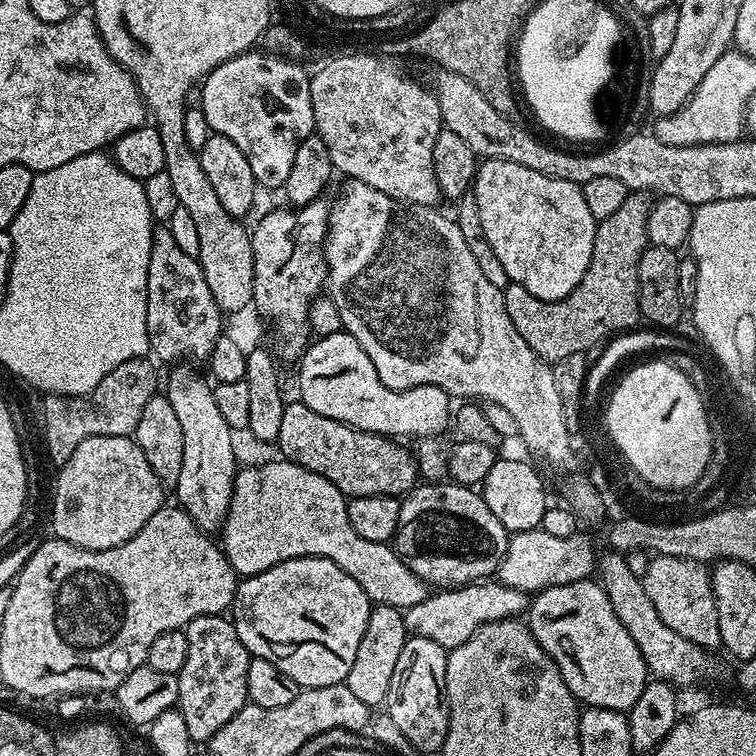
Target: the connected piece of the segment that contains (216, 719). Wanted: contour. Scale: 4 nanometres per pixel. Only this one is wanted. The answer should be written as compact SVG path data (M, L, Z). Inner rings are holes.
M227 615L199 616L185 624L182 631L186 638L186 660L178 673L176 703L193 742L208 742L214 734L218 734L218 730L222 730L222 726L226 726L226 722L230 722L230 718L234 718L234 714L238 714L238 710L249 703L246 674L253 657L249 656L246 646L242 646L242 638L238 638L238 630Z

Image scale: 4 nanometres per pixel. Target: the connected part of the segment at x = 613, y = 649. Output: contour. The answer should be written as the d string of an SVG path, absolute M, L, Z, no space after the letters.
M595 579L570 582L535 593L526 613L532 637L558 666L581 705L627 713L650 679L644 656L622 626L610 598Z

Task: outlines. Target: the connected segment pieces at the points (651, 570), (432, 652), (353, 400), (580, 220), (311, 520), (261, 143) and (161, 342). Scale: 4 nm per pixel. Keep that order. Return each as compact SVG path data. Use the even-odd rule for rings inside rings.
M653 555L642 579L646 594L650 594L650 602L654 602L654 610L658 610L658 618L662 618L662 622L666 622L666 626L670 626L674 634L682 634L682 638L705 650L721 647L712 579L709 569L703 563Z
M409 635L402 646L402 654L398 654L398 663L394 666L394 674L390 678L390 690L386 690L383 707L386 715L398 730L407 738L409 745L420 752L439 753L444 747L446 730L448 729L448 706L444 695L446 682L446 662L449 649L438 646L438 642L430 642L430 638Z
M341 330L329 336L313 339L300 357L298 367L300 367L299 399L306 406L310 406L310 410L318 410L318 414L326 414L326 418L334 418L363 432L374 432L377 436L389 438L404 438L400 436L436 438L447 424L449 427L448 393L443 392L438 386L414 386L410 390L401 392L382 386L378 378L378 370L374 370L374 362L370 362L362 346L358 346L358 338L354 338L346 331Z
M485 159L476 169L470 198L478 206L482 234L486 234L490 250L498 254L498 262L502 262L502 270L506 270L511 283L522 286L540 300L561 300L574 290L574 286L578 286L578 282L582 282L582 274L586 274L586 266L590 266L598 222L586 207L581 185L538 174L538 170L530 170L530 166L522 166L518 162Z
M273 458L256 467L244 466L237 471L236 480L232 484L232 499L228 501L228 510L222 525L223 532L224 556L241 577L270 570L270 566L294 558L317 556L342 566L342 570L346 570L346 574L350 574L350 578L354 578L354 582L358 582L358 586L366 590L373 605L385 604L403 610L418 606L418 602L422 602L422 598L430 594L429 585L404 564L394 547L369 542L354 531L354 526L350 526L348 500L340 493L338 486L334 486L334 482L322 478L322 474L306 471L292 460Z
M249 50L209 72L199 92L198 107L206 114L209 129L217 136L230 138L246 154L257 185L261 189L283 189L294 167L298 146L313 135L316 126L309 69L286 56L267 50Z
M168 226L153 227L150 266L146 274L146 330L151 355L157 361L180 362L185 358L192 362L207 361L214 342L222 334L220 319L222 319L220 307L216 305L214 296L210 294L210 286L206 286L206 274L202 274L199 259L186 254L178 243L174 242L174 236Z

